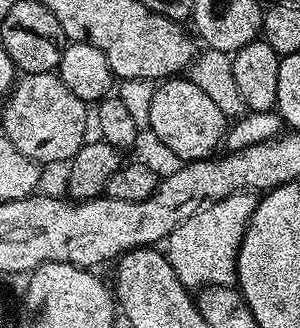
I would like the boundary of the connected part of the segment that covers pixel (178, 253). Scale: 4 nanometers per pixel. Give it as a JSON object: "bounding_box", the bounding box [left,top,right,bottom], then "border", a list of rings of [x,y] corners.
{"bounding_box":[164,223,243,291],"border":[[[187,223],[178,225],[176,231],[172,231],[164,242],[164,252],[172,263],[172,271],[180,279],[180,283],[191,291],[201,290],[211,285],[233,286],[236,281],[236,270],[238,267],[238,245],[242,242],[243,226],[239,225],[194,225],[198,223]]]}

